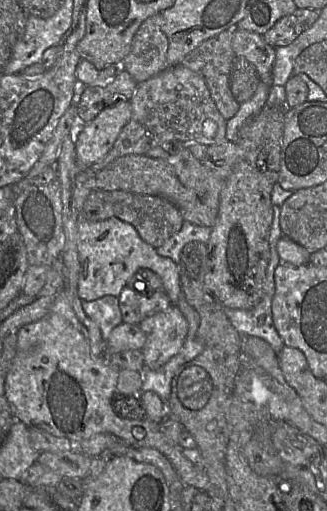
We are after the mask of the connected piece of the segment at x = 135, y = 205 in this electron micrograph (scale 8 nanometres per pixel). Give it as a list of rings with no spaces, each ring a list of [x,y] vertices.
[[[99,190],[89,193],[81,214],[89,221],[101,221],[117,217],[132,224],[139,236],[149,245],[158,248],[177,233],[183,226],[184,218],[180,209],[170,200],[159,195],[139,194],[125,190]]]

